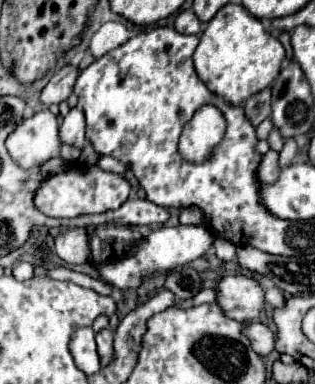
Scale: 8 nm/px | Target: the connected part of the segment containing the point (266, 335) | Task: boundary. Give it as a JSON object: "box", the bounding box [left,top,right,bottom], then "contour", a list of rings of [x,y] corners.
{"box":[244,321,274,355],"contour":[[[260,321],[244,323],[244,335],[250,339],[250,345],[258,355],[268,355],[274,349],[274,333]]]}

